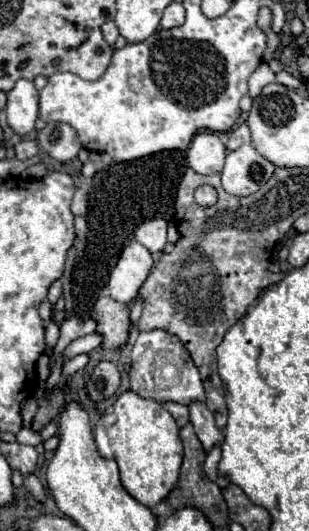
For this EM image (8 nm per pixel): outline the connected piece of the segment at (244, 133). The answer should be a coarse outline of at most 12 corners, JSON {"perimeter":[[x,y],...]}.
{"perimeter":[[248,124],[230,132],[226,148],[236,150],[250,142]]}

